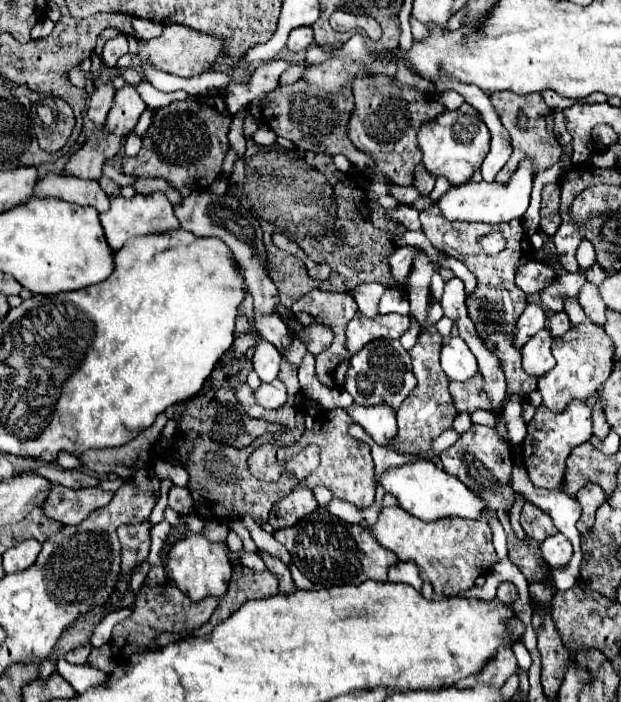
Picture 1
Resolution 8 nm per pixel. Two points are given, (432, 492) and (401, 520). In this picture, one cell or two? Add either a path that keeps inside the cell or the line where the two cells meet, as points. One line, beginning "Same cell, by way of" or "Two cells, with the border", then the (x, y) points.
Two cells, with the border (397, 505), (406, 510), (408, 514), (425, 521), (436, 521), (454, 516), (471, 519), (482, 517)

